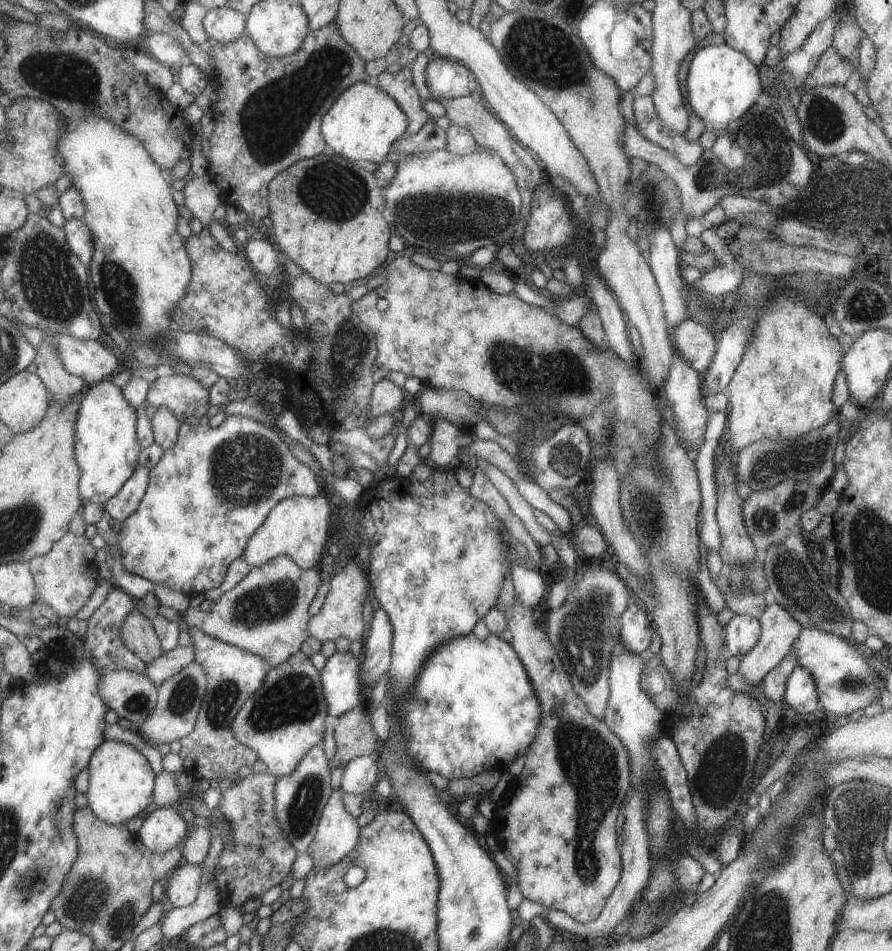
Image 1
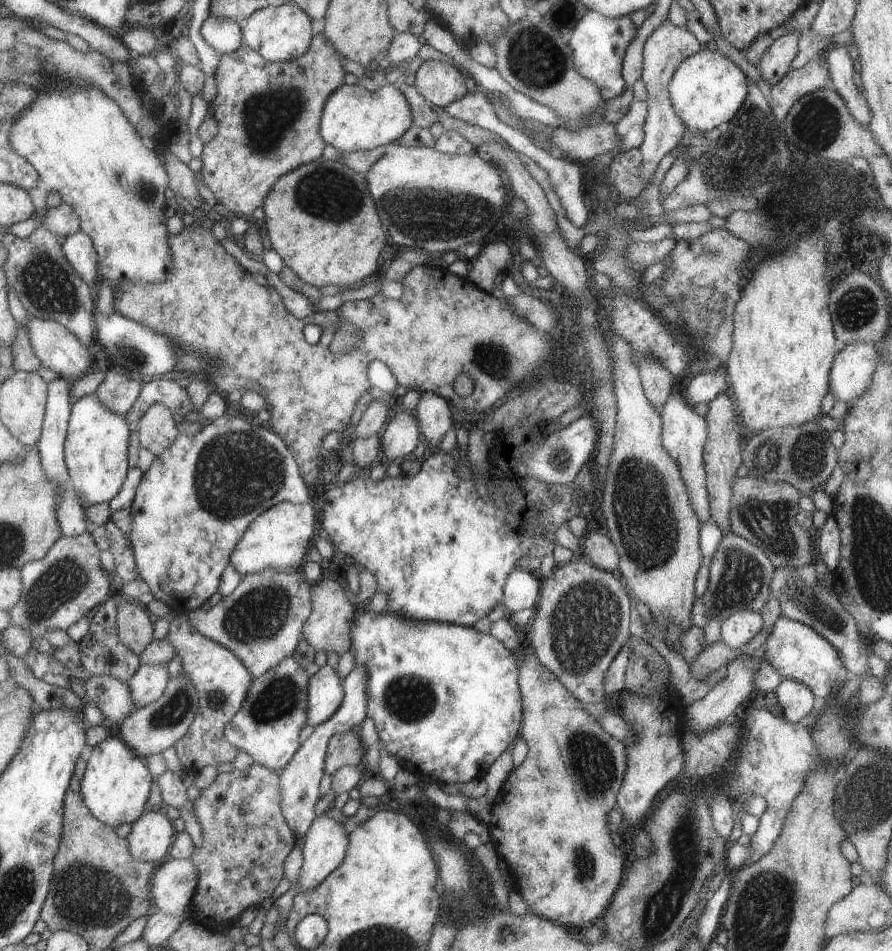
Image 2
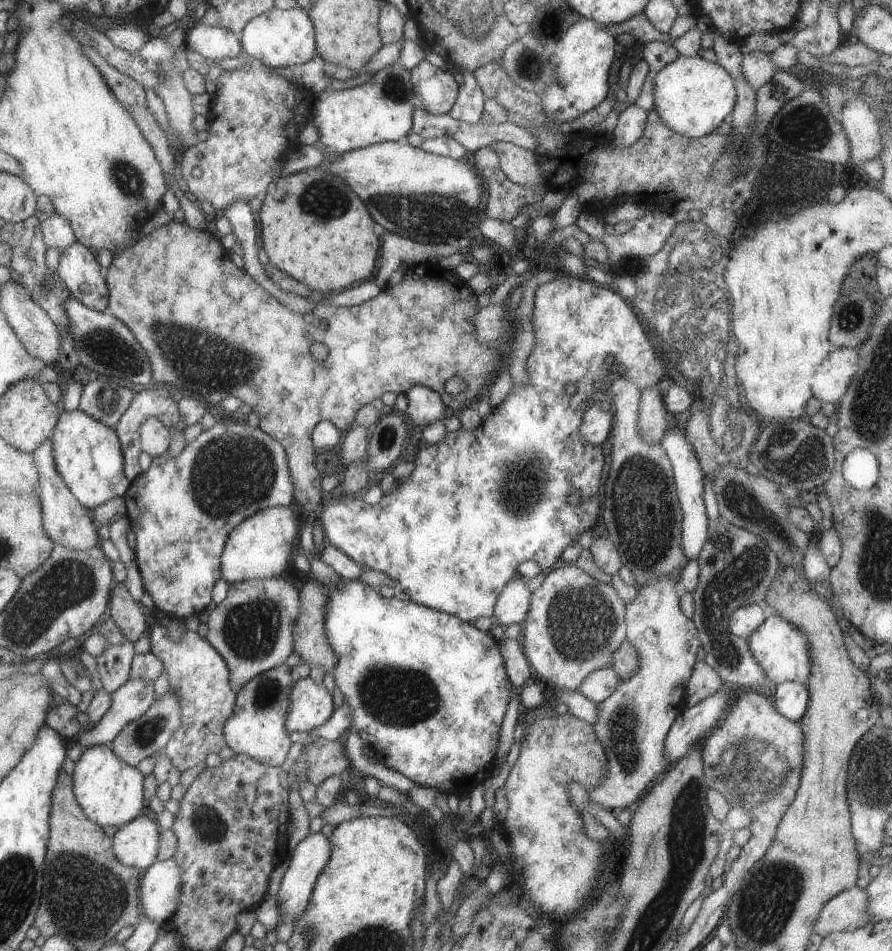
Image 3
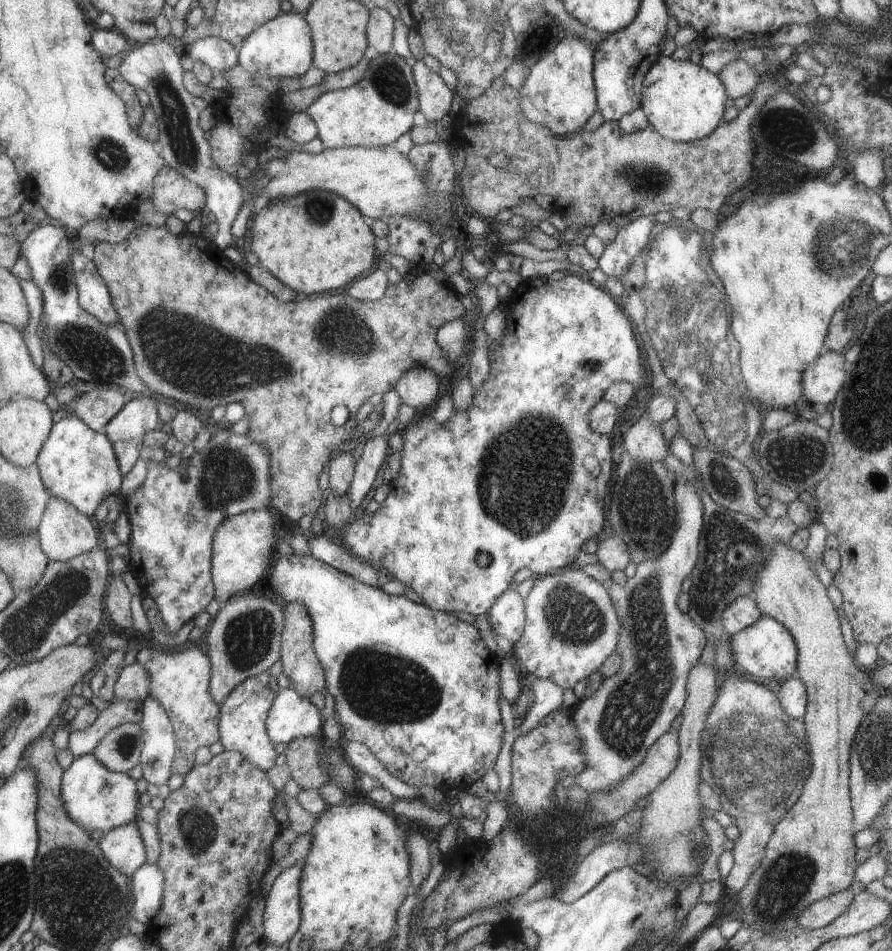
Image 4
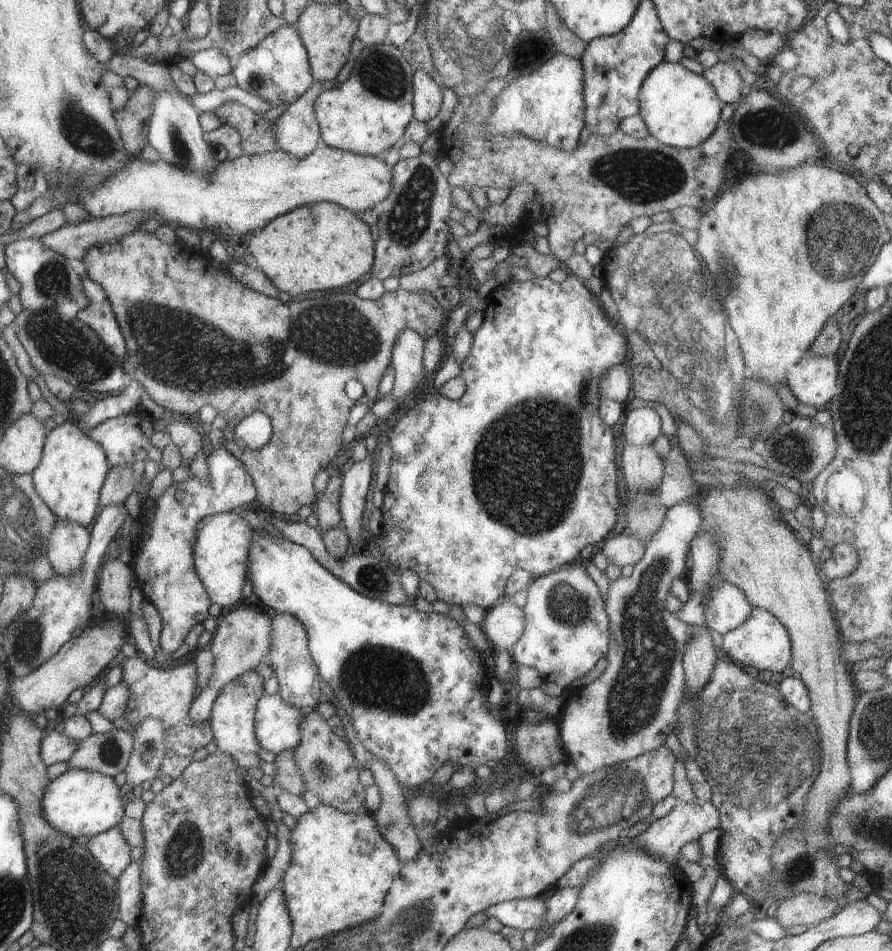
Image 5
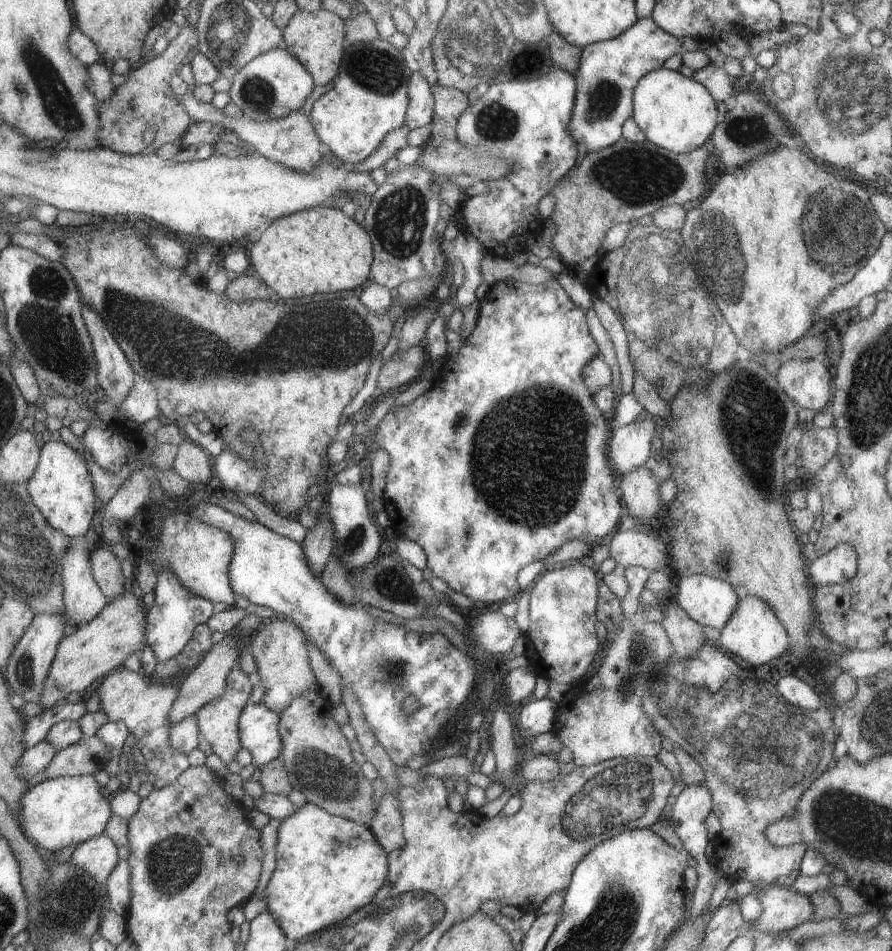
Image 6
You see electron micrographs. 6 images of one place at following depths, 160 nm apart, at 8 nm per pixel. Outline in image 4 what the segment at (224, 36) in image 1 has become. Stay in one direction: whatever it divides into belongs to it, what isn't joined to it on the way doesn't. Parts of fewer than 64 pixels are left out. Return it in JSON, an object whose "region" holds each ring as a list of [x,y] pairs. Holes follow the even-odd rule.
{"region":[[[213,36],[197,38],[182,52],[187,54],[192,61],[197,60],[209,66],[213,73],[222,74],[224,71],[238,67],[237,48],[221,38]]]}

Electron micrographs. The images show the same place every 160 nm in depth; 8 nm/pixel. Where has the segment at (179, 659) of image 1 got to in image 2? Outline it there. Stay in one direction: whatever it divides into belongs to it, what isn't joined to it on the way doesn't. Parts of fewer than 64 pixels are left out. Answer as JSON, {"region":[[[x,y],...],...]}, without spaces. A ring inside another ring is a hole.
{"region":[[[141,663],[126,683],[135,709],[143,708],[157,700],[163,694],[168,680],[169,674],[165,664]]]}

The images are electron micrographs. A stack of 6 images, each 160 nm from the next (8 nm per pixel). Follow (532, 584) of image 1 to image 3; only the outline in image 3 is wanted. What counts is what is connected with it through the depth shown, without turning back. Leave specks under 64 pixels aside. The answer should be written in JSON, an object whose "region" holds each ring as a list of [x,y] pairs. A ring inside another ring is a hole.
{"region":[[[513,578],[501,589],[494,604],[494,616],[492,620],[502,628],[509,624],[523,624],[529,601],[529,590],[524,586],[525,582]]]}

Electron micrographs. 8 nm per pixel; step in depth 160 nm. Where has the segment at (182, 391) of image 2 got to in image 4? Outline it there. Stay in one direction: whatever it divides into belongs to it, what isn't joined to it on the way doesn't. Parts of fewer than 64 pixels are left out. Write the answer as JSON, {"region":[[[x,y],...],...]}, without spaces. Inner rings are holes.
{"region":[[[149,394],[132,395],[123,408],[105,424],[102,434],[111,442],[119,472],[125,476],[137,462],[142,449],[142,434],[160,430],[158,403]]]}

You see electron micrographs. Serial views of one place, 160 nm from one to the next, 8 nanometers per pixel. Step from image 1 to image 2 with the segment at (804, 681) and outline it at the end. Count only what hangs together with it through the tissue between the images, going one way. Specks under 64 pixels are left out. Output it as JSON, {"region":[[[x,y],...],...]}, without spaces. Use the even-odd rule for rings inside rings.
{"region":[[[783,679],[774,691],[779,706],[783,710],[783,718],[791,723],[797,723],[818,704],[811,690],[797,680]]]}

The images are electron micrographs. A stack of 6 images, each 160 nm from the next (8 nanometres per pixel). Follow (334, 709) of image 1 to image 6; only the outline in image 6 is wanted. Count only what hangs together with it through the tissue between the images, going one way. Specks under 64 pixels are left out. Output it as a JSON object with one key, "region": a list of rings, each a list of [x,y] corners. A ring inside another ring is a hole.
{"region":[[[247,703],[238,718],[240,748],[251,754],[252,764],[263,766],[278,755],[281,739],[278,736],[278,715],[263,703]]]}

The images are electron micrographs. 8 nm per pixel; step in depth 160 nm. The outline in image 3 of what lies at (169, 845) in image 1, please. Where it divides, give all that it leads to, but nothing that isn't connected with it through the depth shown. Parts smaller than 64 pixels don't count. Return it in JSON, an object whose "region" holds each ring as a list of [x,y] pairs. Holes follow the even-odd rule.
{"region":[[[139,815],[115,831],[111,843],[112,853],[122,865],[138,868],[143,872],[144,869],[157,860],[158,830],[159,826],[154,818]]]}

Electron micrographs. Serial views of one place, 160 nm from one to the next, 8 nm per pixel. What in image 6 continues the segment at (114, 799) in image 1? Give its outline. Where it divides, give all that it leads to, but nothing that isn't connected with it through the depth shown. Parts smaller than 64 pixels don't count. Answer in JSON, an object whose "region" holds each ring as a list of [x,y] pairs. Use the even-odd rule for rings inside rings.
{"region":[[[93,775],[57,777],[27,789],[20,798],[16,820],[21,834],[38,850],[58,853],[65,846],[73,846],[100,835],[112,814],[108,800],[99,793]]]}

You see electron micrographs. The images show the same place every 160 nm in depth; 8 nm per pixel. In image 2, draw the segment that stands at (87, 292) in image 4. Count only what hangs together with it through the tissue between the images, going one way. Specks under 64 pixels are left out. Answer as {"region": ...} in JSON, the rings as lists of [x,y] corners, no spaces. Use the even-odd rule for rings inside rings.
{"region":[[[78,229],[73,234],[65,236],[61,251],[65,260],[69,262],[69,266],[81,276],[81,280],[85,282],[89,292],[91,292],[92,300],[97,300],[97,292],[100,289],[100,276],[97,274],[97,258],[95,248],[85,235]]]}

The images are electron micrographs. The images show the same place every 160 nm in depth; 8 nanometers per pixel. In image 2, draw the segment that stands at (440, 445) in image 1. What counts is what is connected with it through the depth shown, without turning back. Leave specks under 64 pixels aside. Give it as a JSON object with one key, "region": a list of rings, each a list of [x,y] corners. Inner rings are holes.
{"region":[[[423,392],[419,396],[413,414],[421,436],[433,451],[439,450],[443,436],[453,428],[455,422],[449,410],[449,404],[437,394]]]}

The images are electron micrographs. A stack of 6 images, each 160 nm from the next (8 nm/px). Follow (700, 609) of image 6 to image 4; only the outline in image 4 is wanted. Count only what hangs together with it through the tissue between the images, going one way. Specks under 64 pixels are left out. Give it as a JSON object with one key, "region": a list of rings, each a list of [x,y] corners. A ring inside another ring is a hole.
{"region":[[[741,596],[727,604],[727,608],[721,612],[721,624],[727,634],[735,635],[754,624],[761,616],[753,598]]]}

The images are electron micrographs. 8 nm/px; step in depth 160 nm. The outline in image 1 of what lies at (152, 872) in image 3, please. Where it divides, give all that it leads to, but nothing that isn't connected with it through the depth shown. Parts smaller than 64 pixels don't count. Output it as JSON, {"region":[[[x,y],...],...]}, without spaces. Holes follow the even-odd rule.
{"region":[[[179,863],[167,876],[164,902],[167,907],[185,907],[197,897],[201,864]]]}

